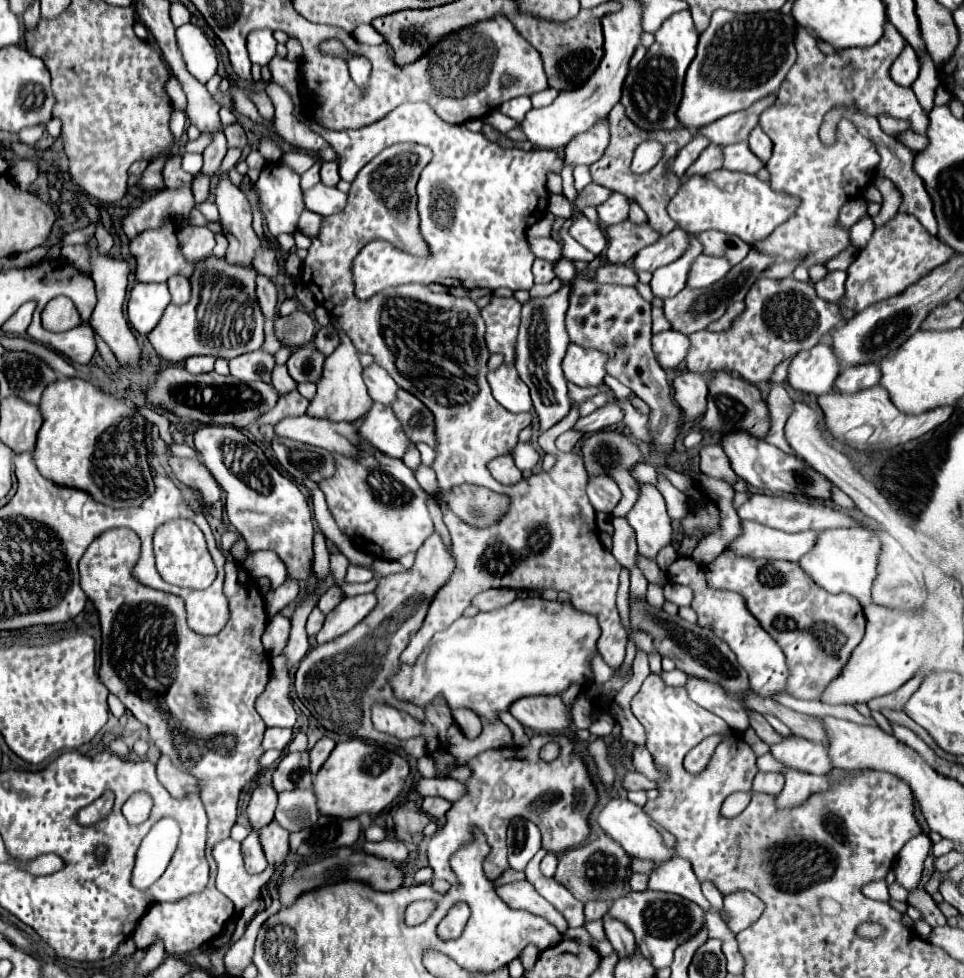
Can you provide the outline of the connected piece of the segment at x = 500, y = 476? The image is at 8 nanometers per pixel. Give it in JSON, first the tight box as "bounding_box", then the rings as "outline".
{"bounding_box":[487,455,523,485],"outline":[[[511,455],[495,457],[487,467],[489,467],[491,475],[493,475],[497,481],[505,483],[505,485],[513,485],[513,483],[519,483],[519,481],[523,479],[523,475],[521,475],[521,471],[515,467],[515,461],[513,461]]]}

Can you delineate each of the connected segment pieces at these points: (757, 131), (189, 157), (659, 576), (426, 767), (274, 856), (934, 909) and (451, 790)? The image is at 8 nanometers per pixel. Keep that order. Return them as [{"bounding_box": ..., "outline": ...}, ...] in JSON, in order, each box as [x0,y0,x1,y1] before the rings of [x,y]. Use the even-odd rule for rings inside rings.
[{"bounding_box":[749,125,773,163],"outline":[[[757,125],[753,131],[751,131],[751,135],[749,135],[749,147],[751,147],[751,151],[765,163],[769,157],[771,157],[771,149],[773,149],[773,143],[771,143],[771,139],[767,137],[767,133]]]},{"bounding_box":[183,153,203,175],"outline":[[[187,153],[183,155],[183,169],[191,175],[197,175],[203,167],[203,157],[201,155],[195,155],[195,153]]]},{"bounding_box":[639,557,669,585],"outline":[[[639,557],[639,567],[643,569],[643,573],[645,573],[645,577],[647,577],[649,583],[665,585],[665,583],[669,581],[667,575],[665,575],[665,571],[661,571],[655,561],[649,561],[649,559],[645,559],[645,557]]]},{"bounding_box":[417,755,437,777],"outline":[[[425,755],[425,757],[421,757],[419,759],[419,763],[417,763],[417,769],[419,769],[419,773],[423,775],[423,777],[437,777],[437,765],[435,765],[435,761],[433,761],[433,757],[429,757],[429,755]]]},{"bounding_box":[261,821,289,863],"outline":[[[271,821],[261,829],[261,845],[269,863],[283,863],[289,853],[289,831],[283,829],[277,821]]]},{"bounding_box":[907,887,947,928],"outline":[[[917,887],[915,891],[909,891],[907,903],[915,905],[915,909],[919,909],[919,913],[923,915],[923,921],[929,923],[932,928],[943,926],[947,923],[947,919],[941,915],[941,909],[937,907],[933,897],[925,889]]]},{"bounding_box":[417,779,465,801],"outline":[[[421,779],[417,783],[421,795],[443,797],[447,801],[458,801],[465,794],[465,785],[455,779]]]}]

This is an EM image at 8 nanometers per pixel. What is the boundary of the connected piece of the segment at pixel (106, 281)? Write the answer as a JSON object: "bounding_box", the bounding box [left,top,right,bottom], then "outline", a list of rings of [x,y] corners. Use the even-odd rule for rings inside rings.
{"bounding_box":[91,243,141,367],"outline":[[[95,243],[91,245],[91,279],[95,281],[95,289],[97,289],[97,307],[91,315],[91,325],[93,329],[103,337],[103,341],[111,347],[111,351],[115,353],[115,357],[123,363],[123,365],[131,365],[137,367],[137,361],[141,357],[141,349],[135,341],[135,337],[131,335],[131,329],[123,317],[123,301],[125,301],[125,289],[127,289],[127,277],[129,277],[129,263],[121,261],[121,259],[111,259],[109,255],[103,257],[97,251]]]}

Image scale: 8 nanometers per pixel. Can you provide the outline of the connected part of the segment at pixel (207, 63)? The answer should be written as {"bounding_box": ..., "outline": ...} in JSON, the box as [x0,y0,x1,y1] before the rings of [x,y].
{"bounding_box":[177,25,217,85],"outline":[[[183,25],[177,29],[177,43],[189,73],[205,85],[217,73],[217,55],[209,39],[197,25]]]}

